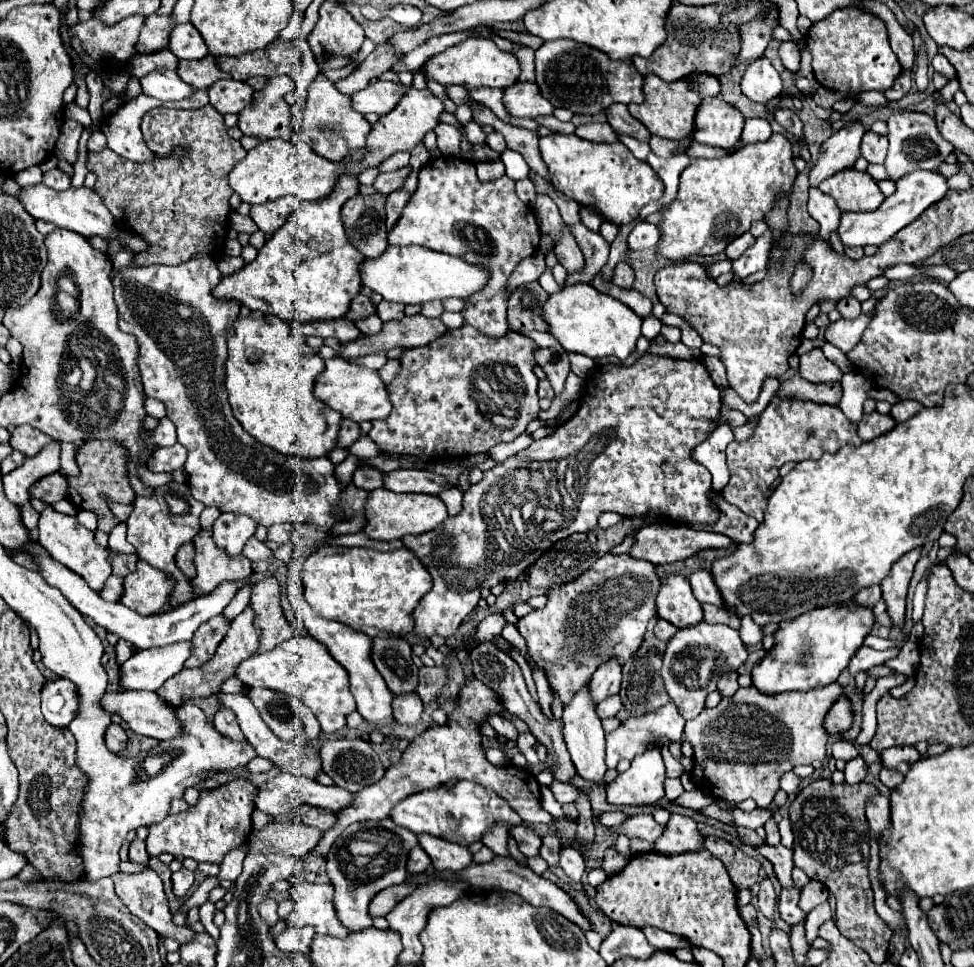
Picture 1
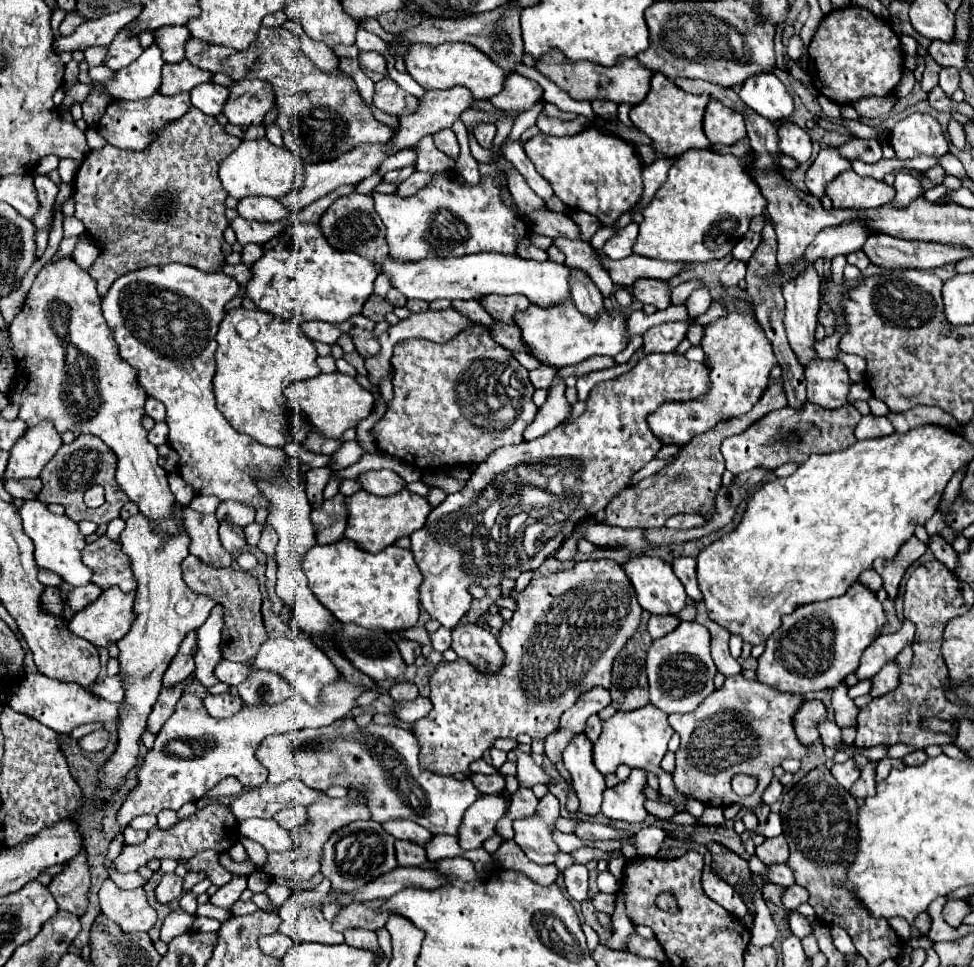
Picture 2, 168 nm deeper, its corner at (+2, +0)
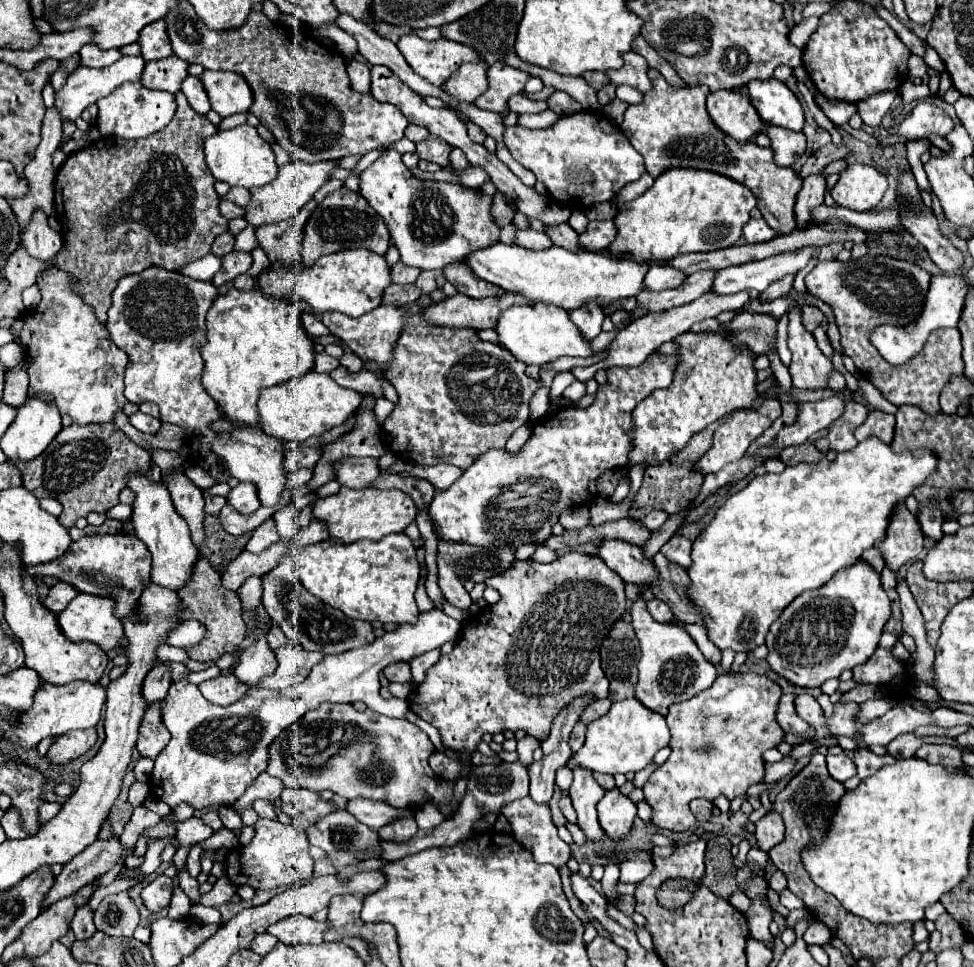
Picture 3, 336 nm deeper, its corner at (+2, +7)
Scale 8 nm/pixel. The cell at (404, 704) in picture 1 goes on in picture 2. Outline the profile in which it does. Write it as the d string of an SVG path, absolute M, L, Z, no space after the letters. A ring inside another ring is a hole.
M400 681L390 687L390 697L394 701L414 701L418 697L418 687L410 681Z

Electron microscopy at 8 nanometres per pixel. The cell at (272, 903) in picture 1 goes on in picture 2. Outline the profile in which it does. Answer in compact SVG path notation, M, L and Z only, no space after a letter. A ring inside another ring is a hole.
M236 901L232 907L230 907L230 913L232 915L248 915L248 913L254 913L258 907L252 903L252 901Z

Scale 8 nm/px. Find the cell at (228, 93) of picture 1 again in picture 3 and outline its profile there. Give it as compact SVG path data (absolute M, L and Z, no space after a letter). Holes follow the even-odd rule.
M188 76L188 80L184 80L184 84L182 84L182 92L186 94L190 106L198 114L210 112L210 100L208 100L208 94L204 92L204 82L198 76Z

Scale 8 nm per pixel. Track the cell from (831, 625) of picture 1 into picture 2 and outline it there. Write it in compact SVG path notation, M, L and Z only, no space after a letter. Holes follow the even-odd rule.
M856 581L838 599L806 603L792 615L786 615L780 629L776 629L766 641L766 649L758 659L756 679L778 691L798 695L836 689L846 675L858 669L864 649L882 635L884 623L886 615L876 593Z

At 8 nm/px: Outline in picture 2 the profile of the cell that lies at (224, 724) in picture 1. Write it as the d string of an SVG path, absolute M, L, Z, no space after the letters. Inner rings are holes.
M222 693L222 695L206 695L204 699L204 707L208 709L208 713L216 719L224 719L224 717L232 717L234 713L238 713L242 709L242 699L234 697L230 693Z

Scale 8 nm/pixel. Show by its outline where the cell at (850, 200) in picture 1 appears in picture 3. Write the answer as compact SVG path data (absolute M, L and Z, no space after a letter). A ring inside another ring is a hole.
M852 164L840 174L830 194L840 206L852 208L856 212L866 212L868 208L878 206L886 188L888 180L884 172L876 170L874 166Z

